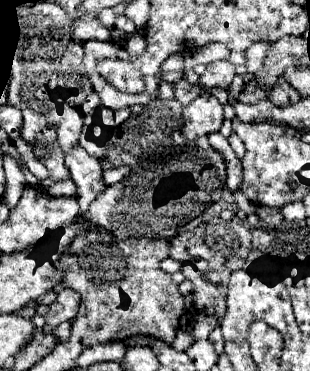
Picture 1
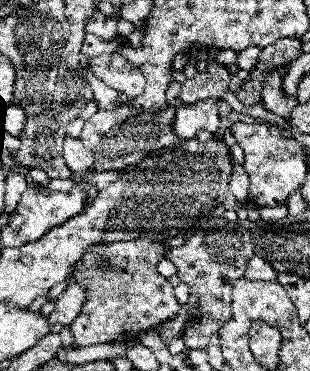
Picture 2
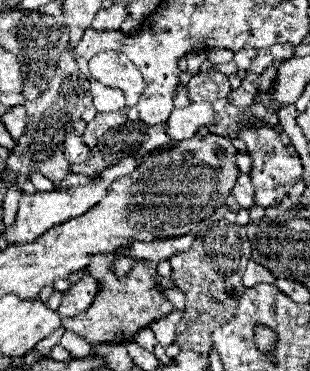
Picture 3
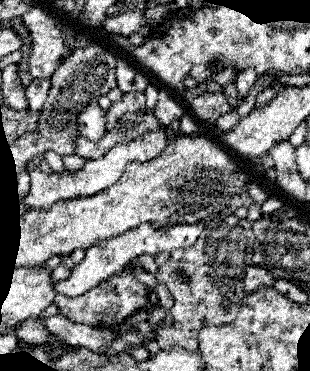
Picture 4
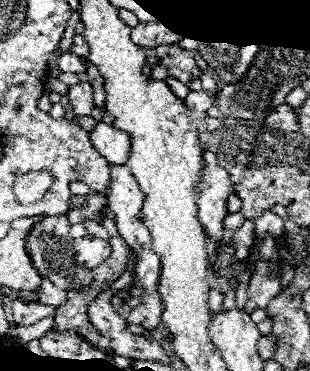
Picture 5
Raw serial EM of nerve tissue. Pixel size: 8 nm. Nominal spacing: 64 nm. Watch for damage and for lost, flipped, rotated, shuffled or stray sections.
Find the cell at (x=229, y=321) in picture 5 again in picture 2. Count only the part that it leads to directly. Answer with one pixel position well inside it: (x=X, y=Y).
(x=5, y=331)

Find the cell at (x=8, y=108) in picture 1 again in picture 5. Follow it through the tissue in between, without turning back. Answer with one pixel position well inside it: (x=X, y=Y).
(x=50, y=293)

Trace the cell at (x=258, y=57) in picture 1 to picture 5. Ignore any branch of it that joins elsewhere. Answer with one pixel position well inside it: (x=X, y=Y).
(x=68, y=62)

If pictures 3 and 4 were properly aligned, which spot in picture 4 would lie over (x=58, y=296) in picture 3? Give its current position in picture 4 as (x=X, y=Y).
(x=57, y=275)

